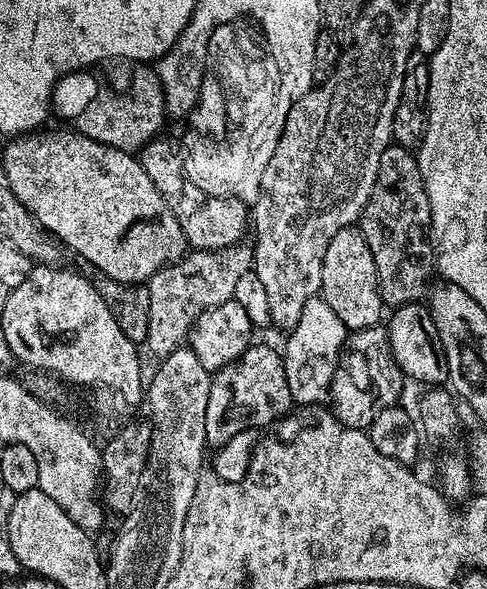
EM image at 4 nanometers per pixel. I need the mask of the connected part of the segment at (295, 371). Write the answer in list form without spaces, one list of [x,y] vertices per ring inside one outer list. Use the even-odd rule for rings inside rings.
[[[318,297],[303,305],[303,314],[299,316],[292,331],[288,332],[286,339],[289,340],[283,346],[287,389],[291,389],[294,404],[321,405],[329,399],[329,386],[333,384],[335,369],[346,338],[343,321],[339,321],[335,309],[331,309],[325,299]]]

